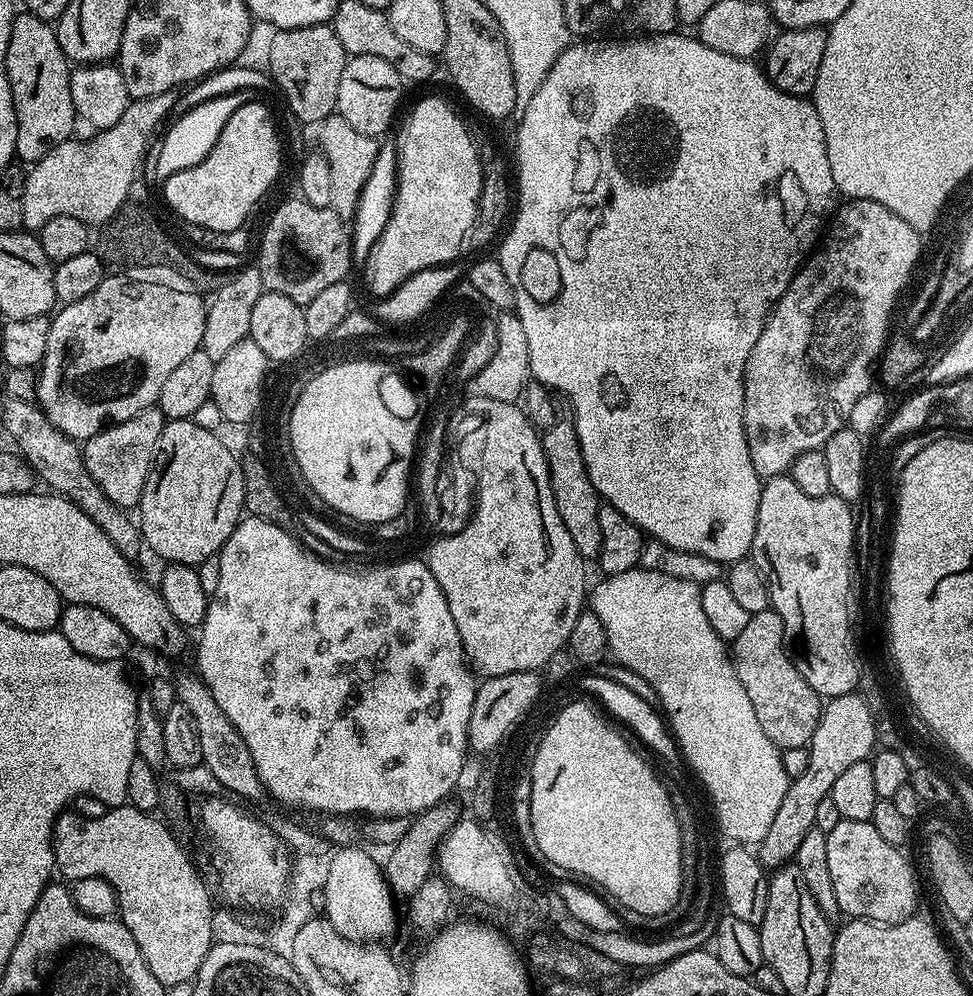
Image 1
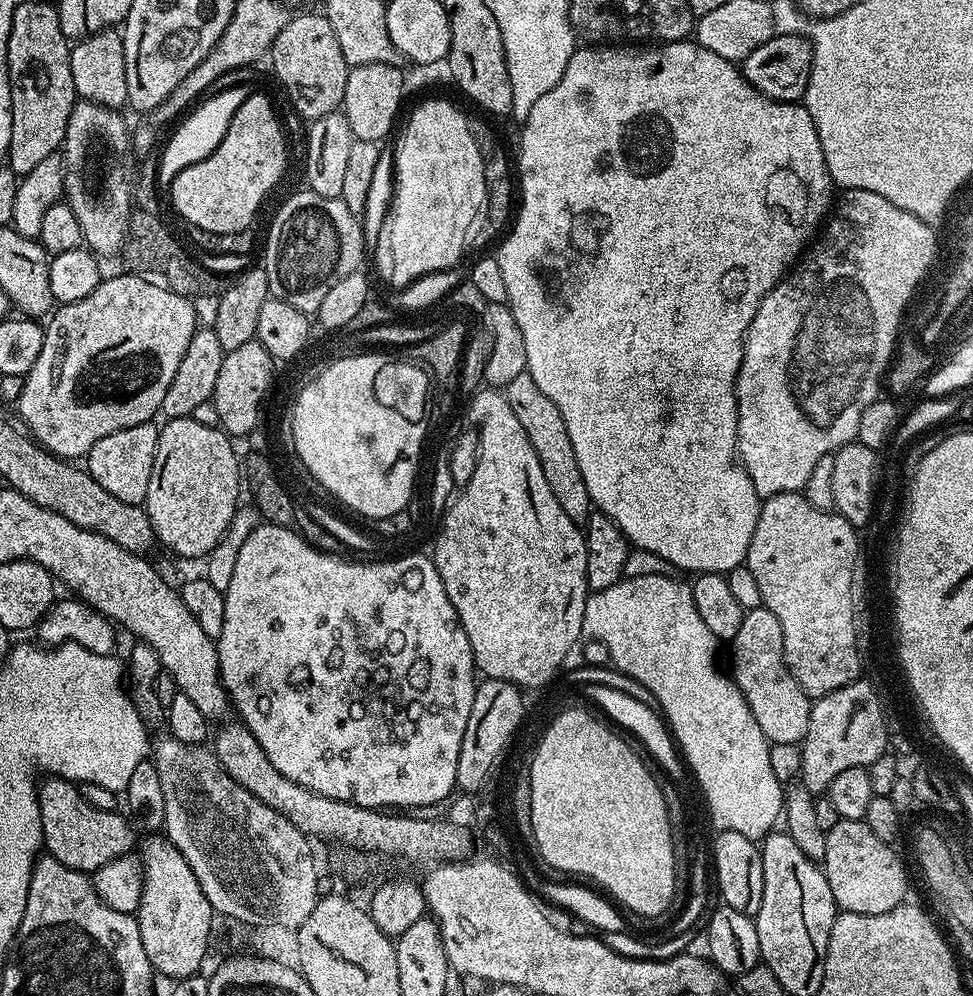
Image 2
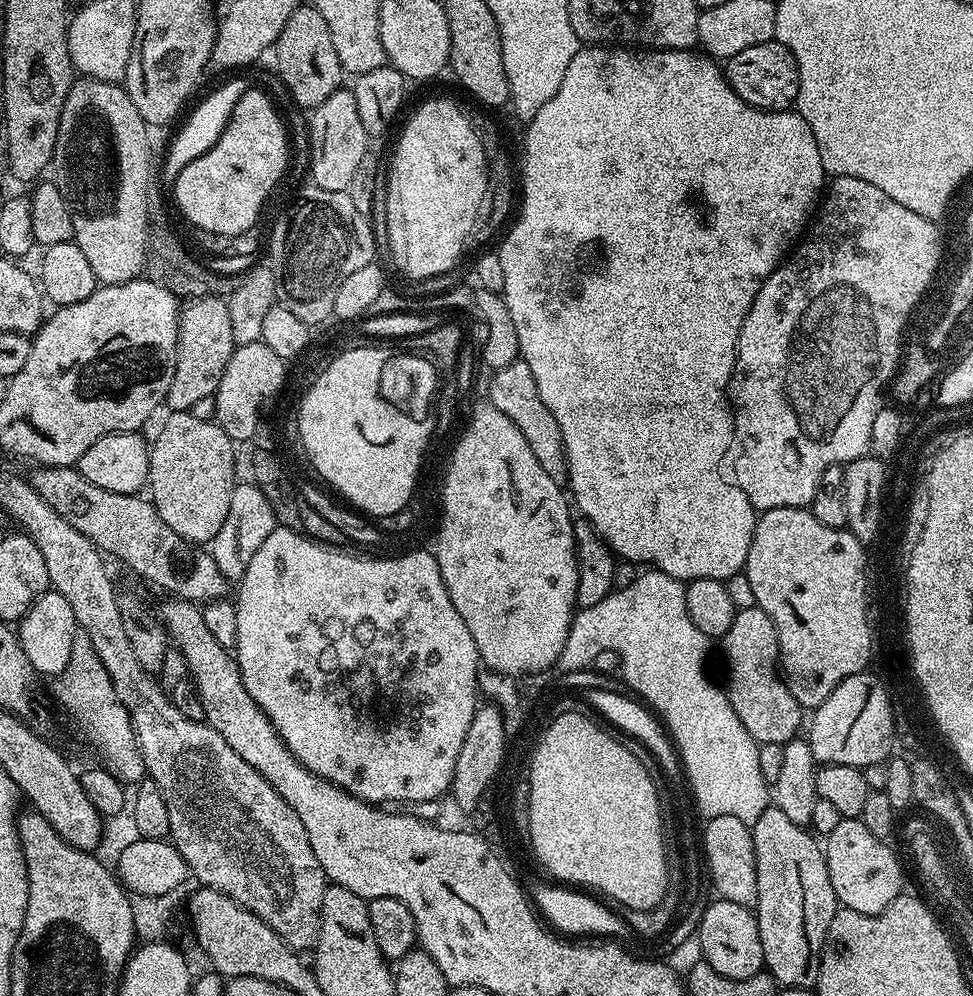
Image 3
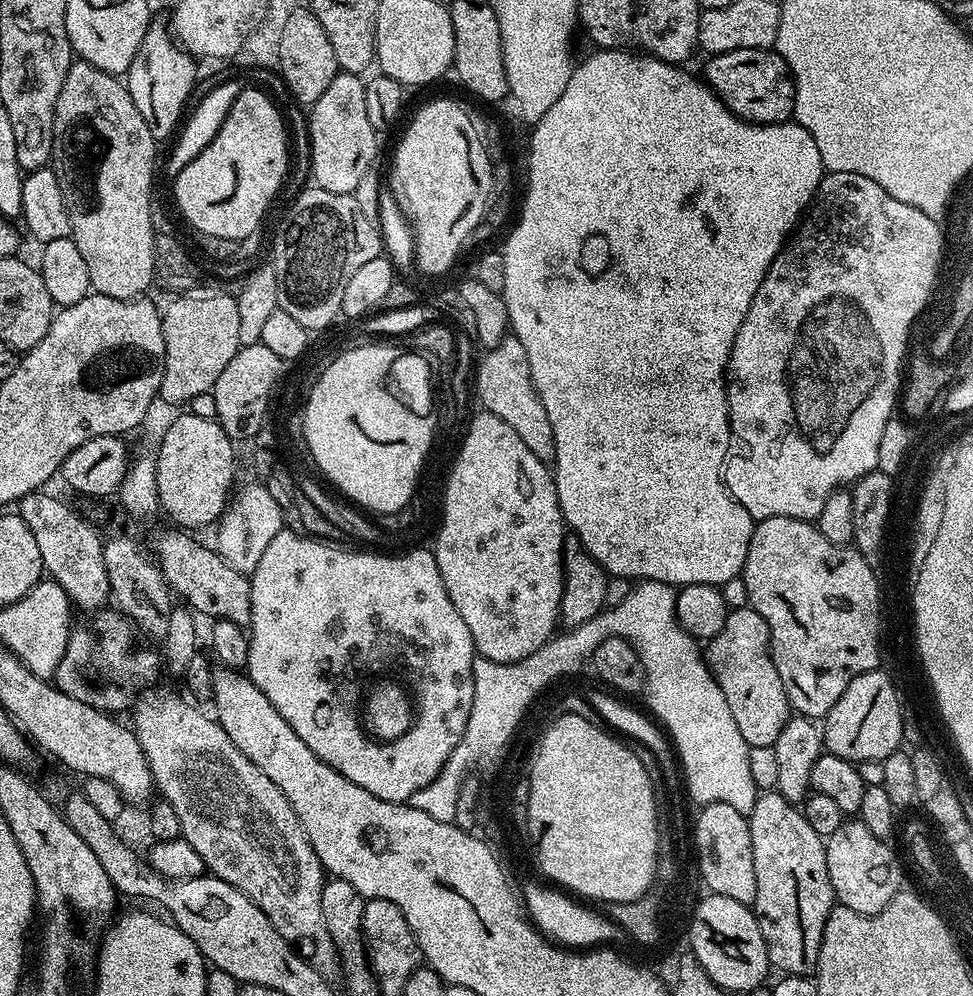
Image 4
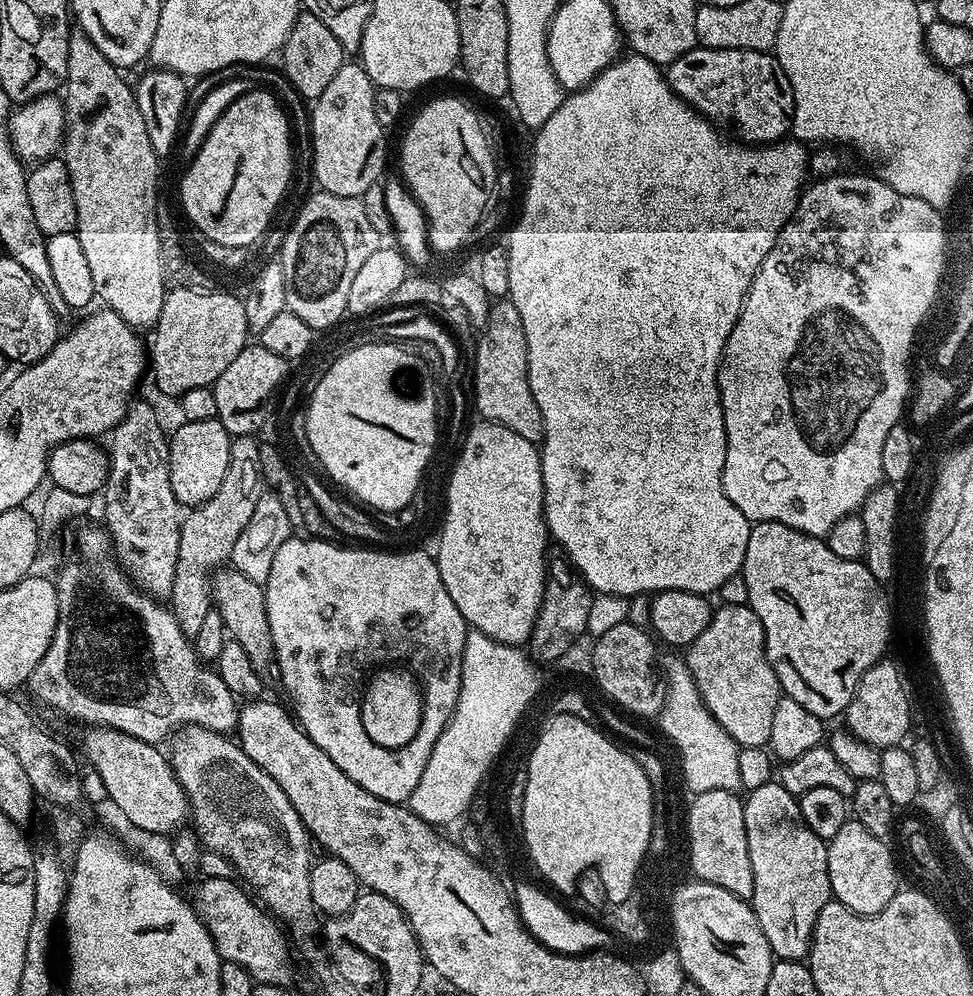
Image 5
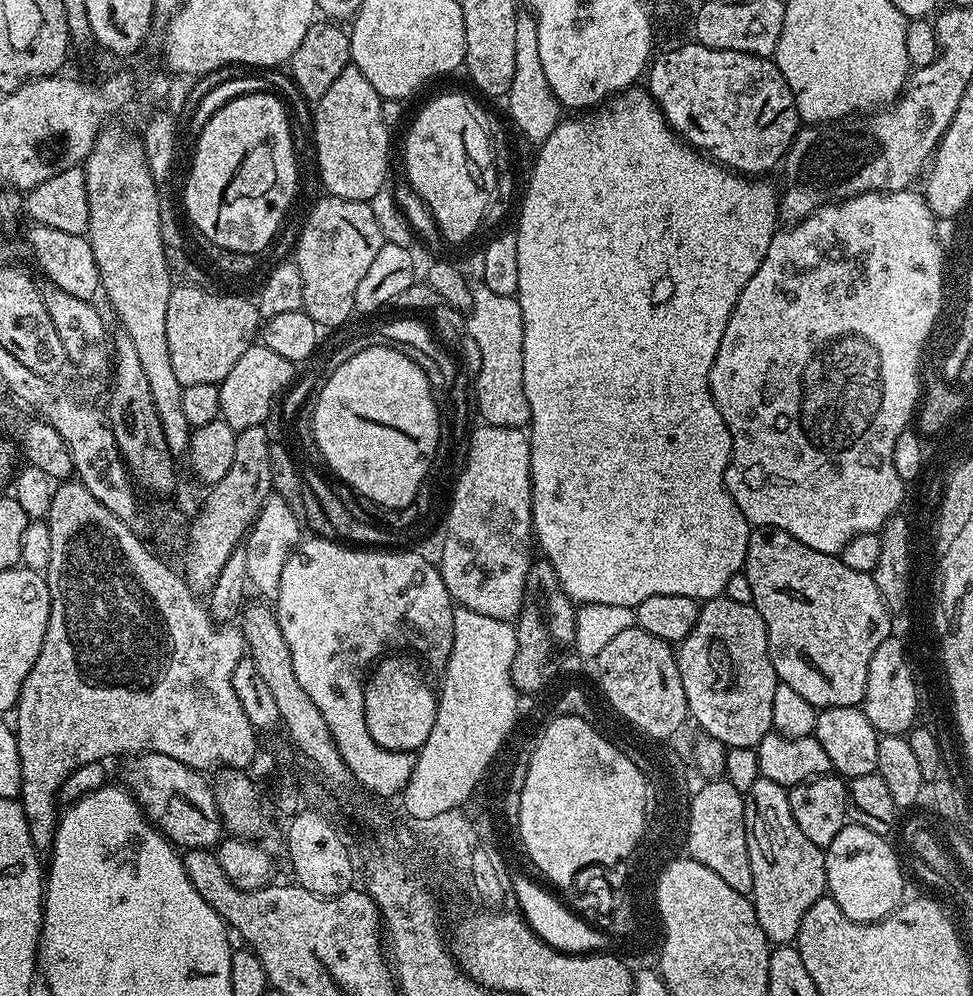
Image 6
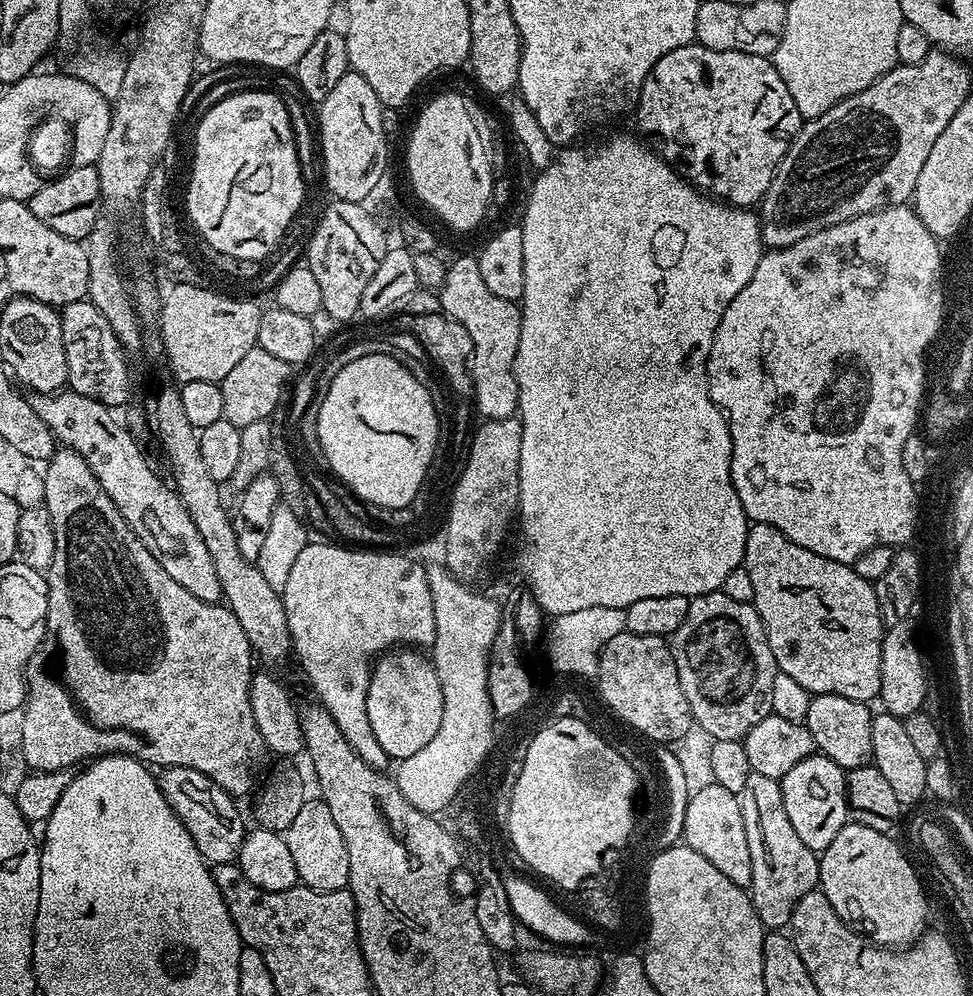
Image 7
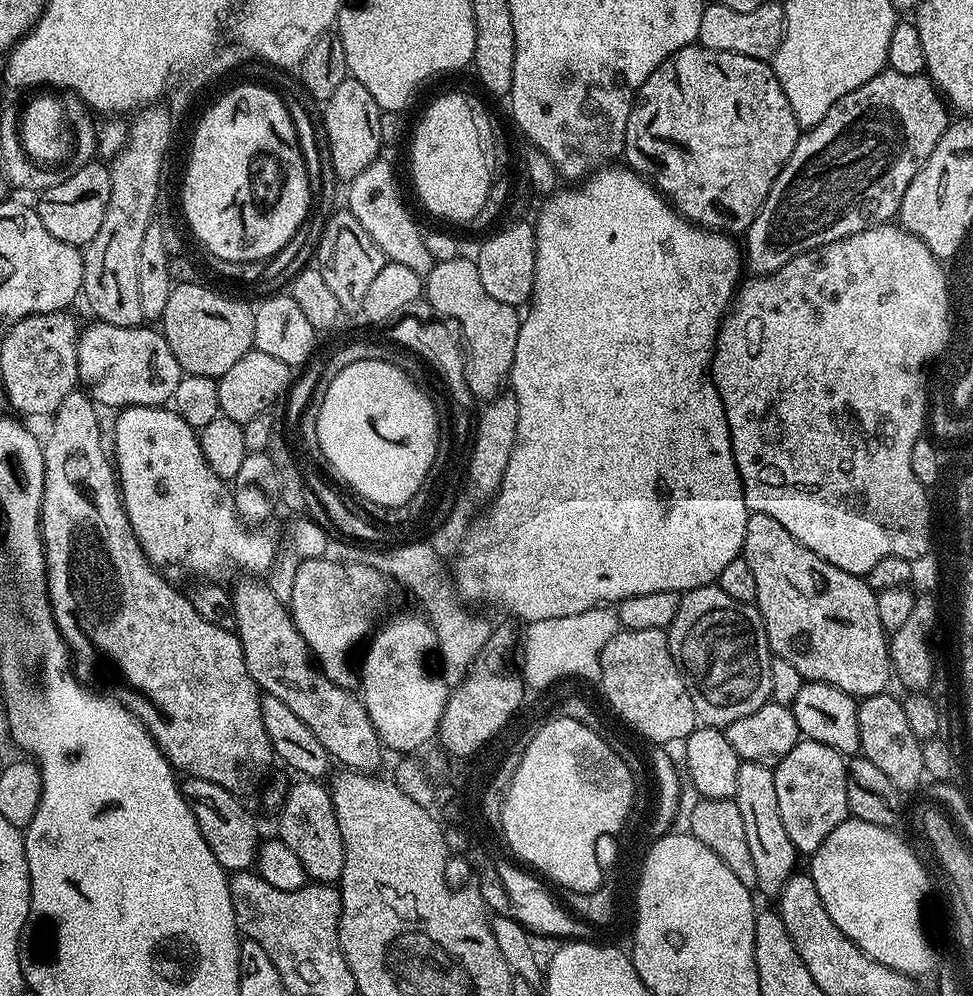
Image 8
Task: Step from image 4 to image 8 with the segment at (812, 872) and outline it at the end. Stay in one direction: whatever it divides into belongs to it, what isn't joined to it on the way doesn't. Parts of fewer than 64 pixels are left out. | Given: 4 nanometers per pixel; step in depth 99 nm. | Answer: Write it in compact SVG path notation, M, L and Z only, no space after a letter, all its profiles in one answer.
M743 761L738 770L734 799L738 810L742 810L742 826L746 826L746 842L750 845L750 855L754 858L756 888L772 898L779 897L785 882L797 871L798 853L794 842L790 842L786 829L782 827L772 769L758 762Z

